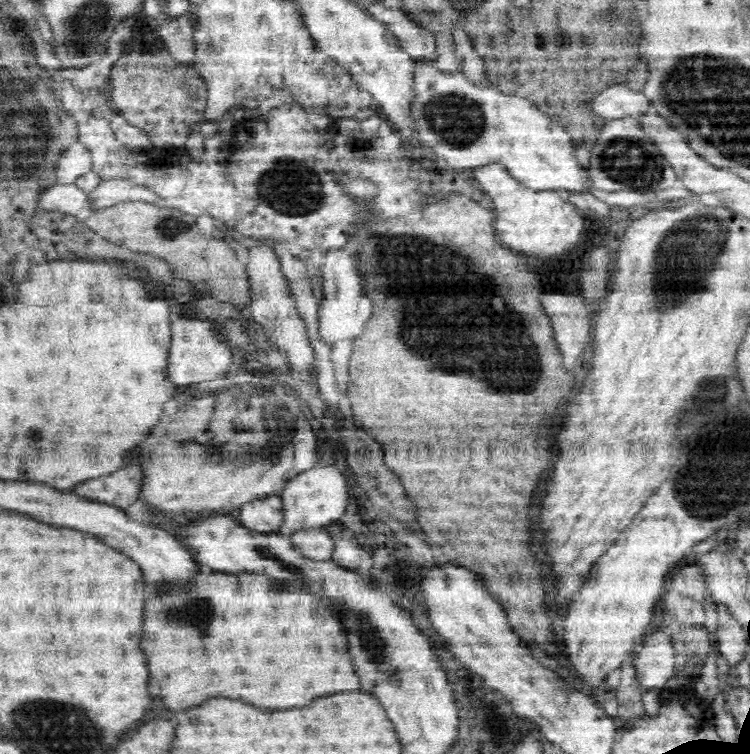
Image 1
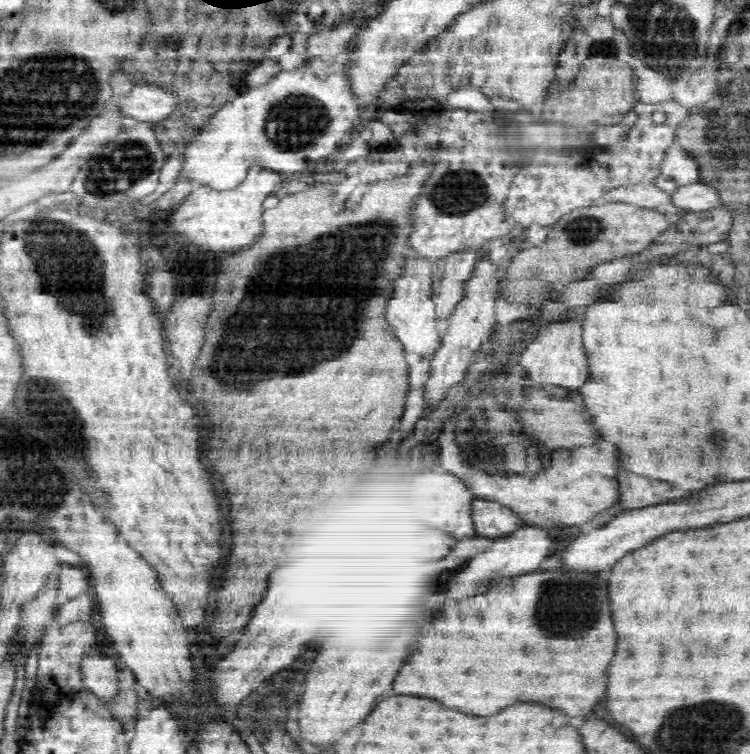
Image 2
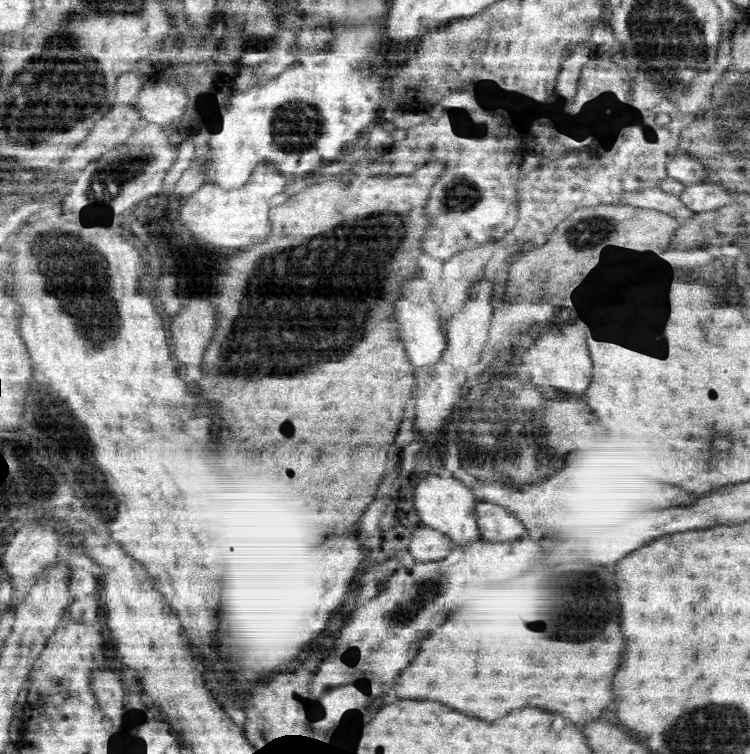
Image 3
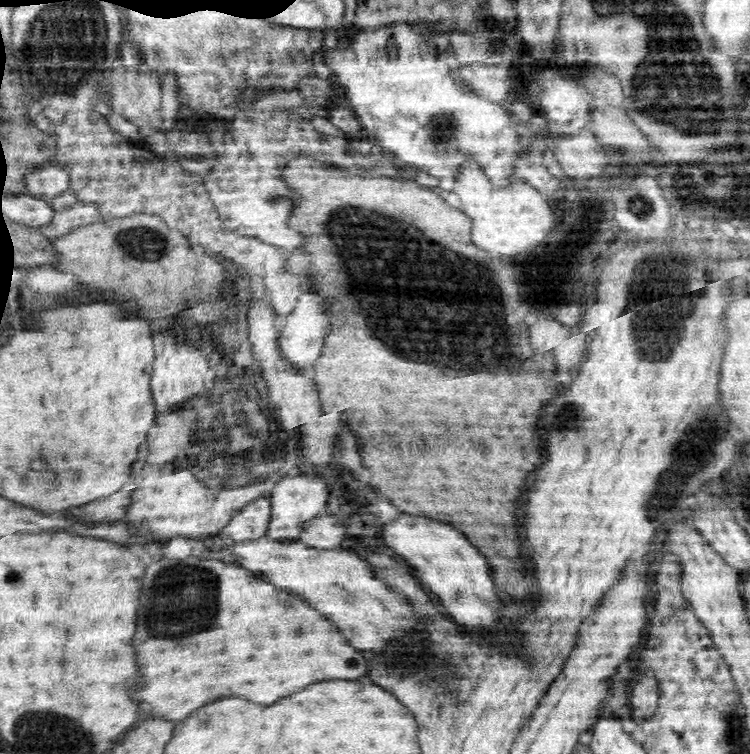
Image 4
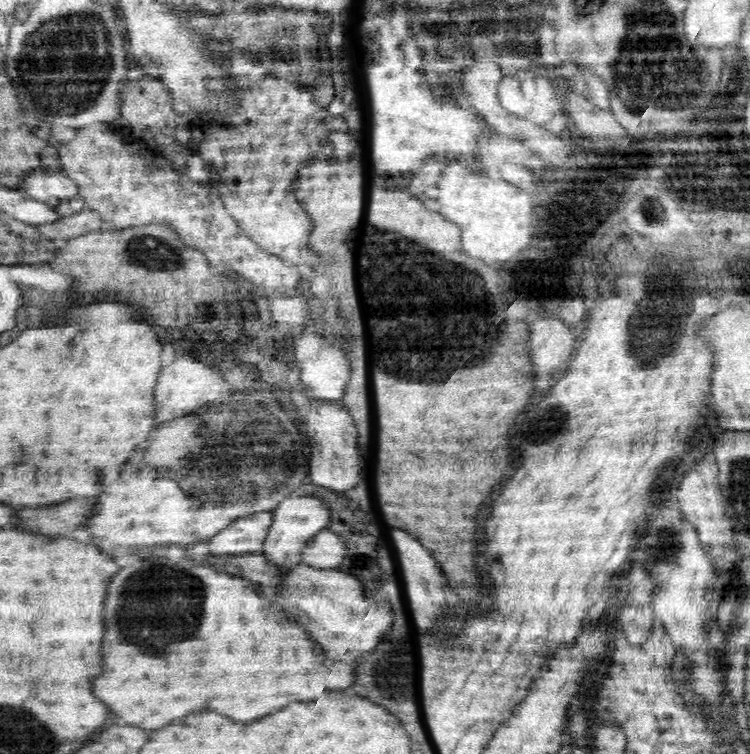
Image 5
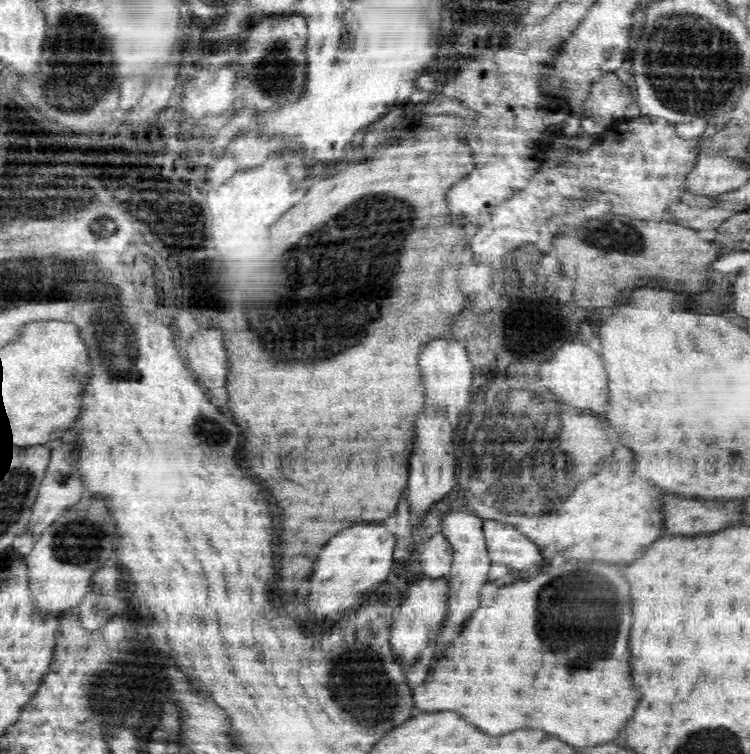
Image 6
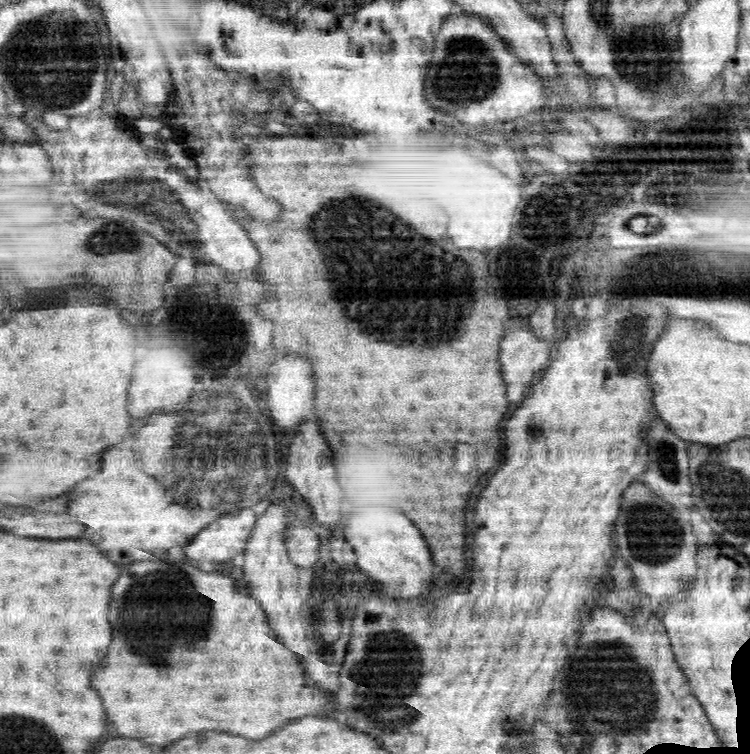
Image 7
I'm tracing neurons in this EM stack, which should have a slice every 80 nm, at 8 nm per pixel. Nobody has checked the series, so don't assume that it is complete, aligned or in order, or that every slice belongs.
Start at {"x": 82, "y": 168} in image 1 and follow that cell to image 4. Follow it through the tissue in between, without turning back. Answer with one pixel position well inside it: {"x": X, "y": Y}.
{"x": 51, "y": 181}

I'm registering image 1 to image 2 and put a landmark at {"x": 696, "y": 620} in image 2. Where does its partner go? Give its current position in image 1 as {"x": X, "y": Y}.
{"x": 53, "y": 620}

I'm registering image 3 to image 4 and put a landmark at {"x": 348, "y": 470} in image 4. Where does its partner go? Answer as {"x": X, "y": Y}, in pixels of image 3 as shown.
{"x": 402, "y": 480}

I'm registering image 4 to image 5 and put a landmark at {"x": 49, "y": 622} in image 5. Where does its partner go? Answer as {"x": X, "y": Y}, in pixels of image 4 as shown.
{"x": 77, "y": 626}

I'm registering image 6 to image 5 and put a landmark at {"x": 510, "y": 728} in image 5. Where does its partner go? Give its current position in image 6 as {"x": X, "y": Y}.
{"x": 231, "y": 734}

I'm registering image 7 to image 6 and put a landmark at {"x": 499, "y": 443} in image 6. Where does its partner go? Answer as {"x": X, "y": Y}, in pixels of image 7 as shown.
{"x": 242, "y": 434}

